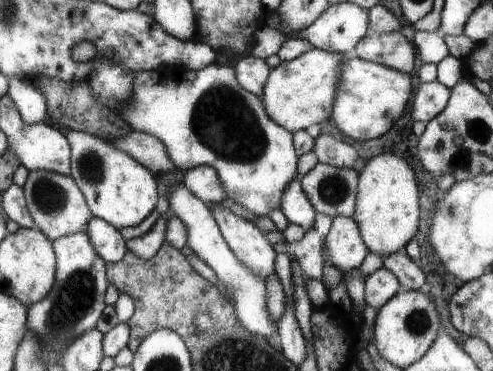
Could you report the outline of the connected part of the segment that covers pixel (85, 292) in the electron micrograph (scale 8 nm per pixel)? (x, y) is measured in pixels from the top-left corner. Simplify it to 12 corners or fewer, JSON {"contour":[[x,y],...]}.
{"contour":[[86,229],[54,239],[54,289],[26,329],[50,353],[106,309],[108,265]]}

